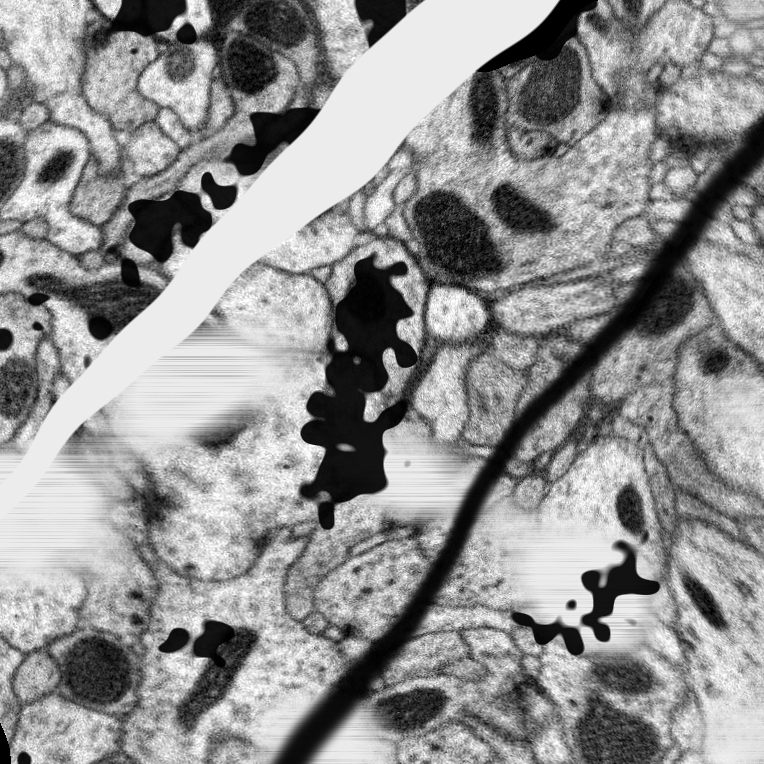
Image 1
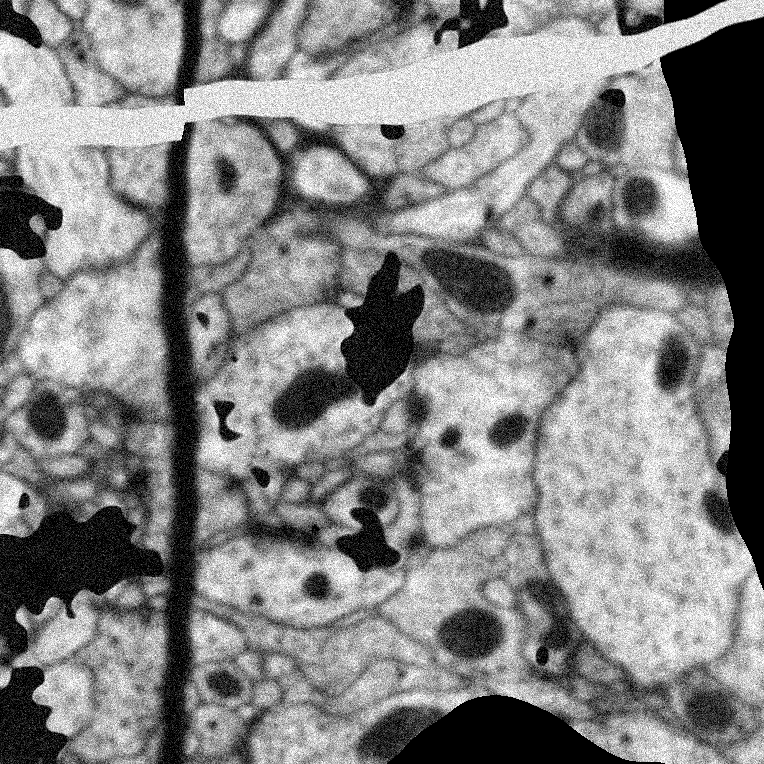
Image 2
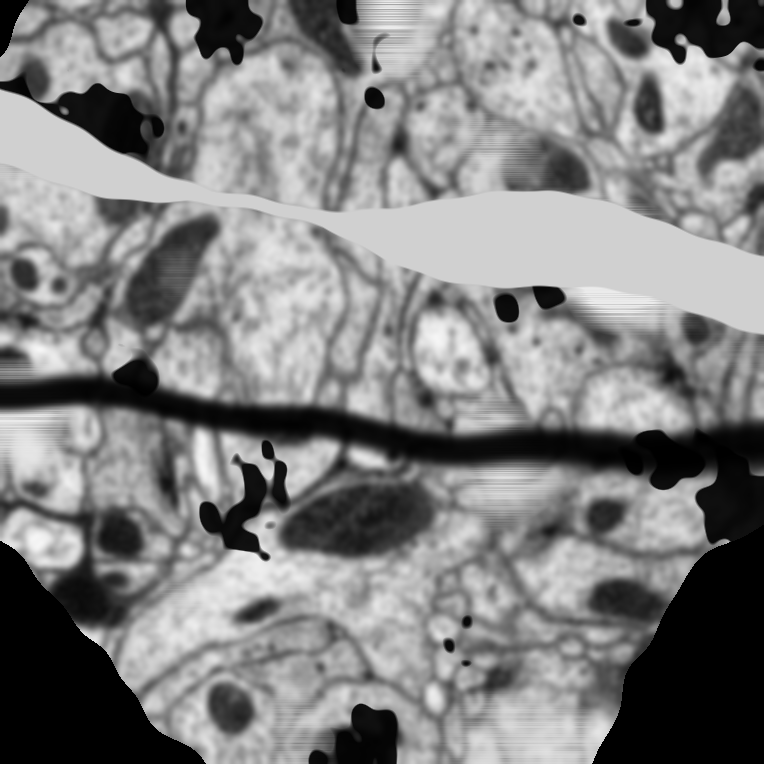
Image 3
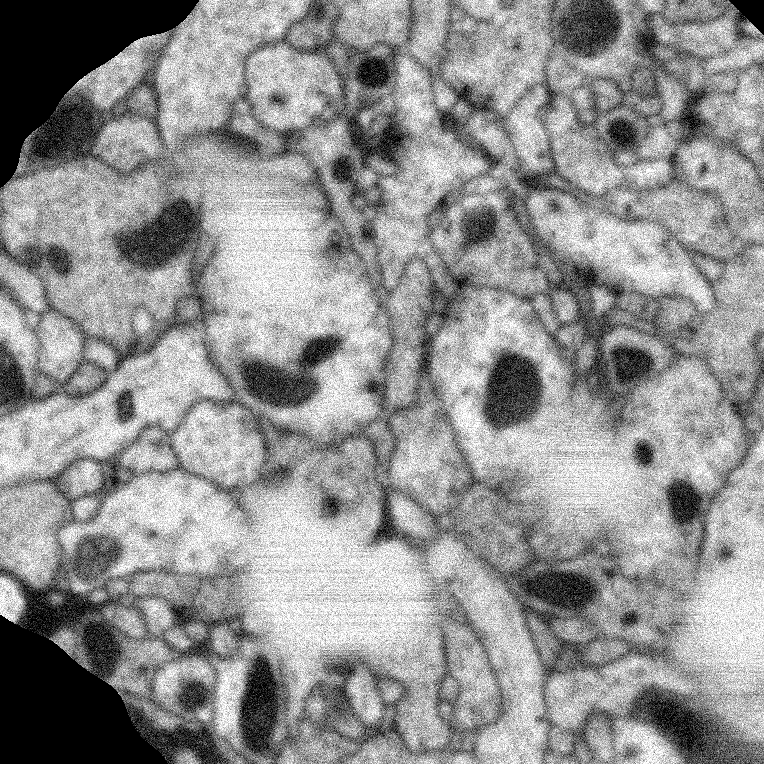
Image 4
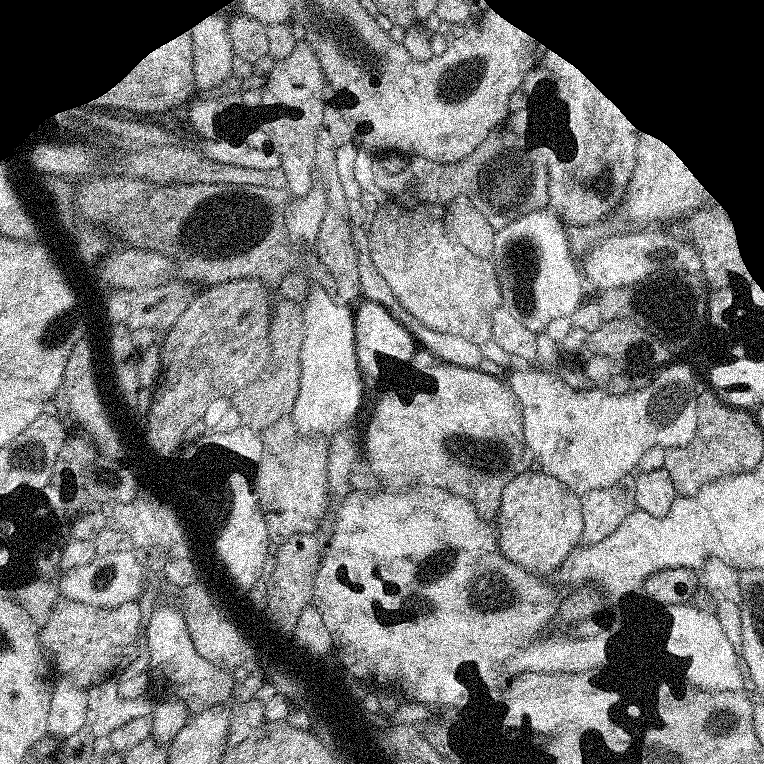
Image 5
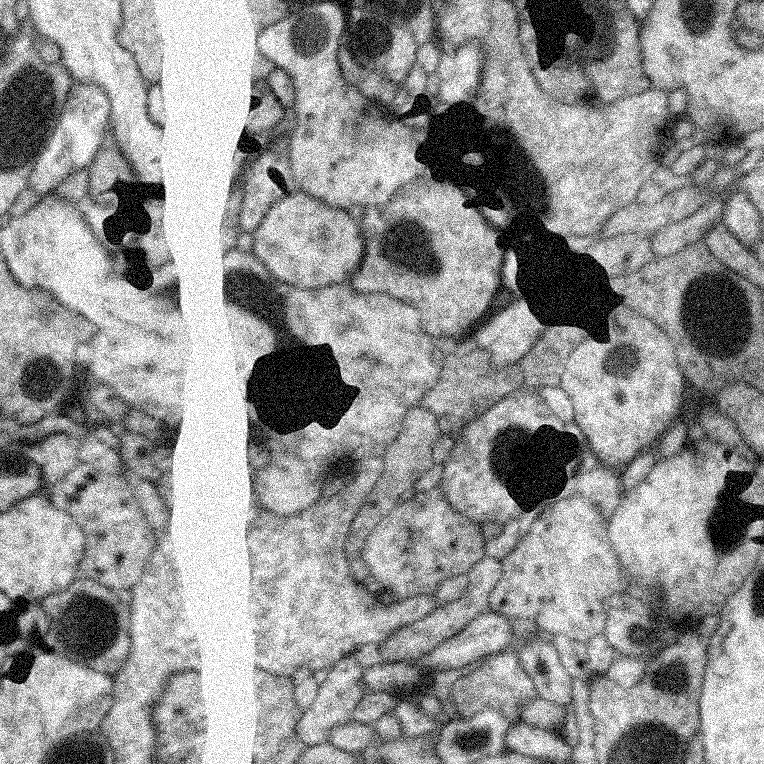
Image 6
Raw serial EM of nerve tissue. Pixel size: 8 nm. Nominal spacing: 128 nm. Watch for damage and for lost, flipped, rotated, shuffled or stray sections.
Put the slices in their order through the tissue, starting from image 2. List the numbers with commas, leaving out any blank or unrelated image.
2, 4, 5, 6, 1, 3

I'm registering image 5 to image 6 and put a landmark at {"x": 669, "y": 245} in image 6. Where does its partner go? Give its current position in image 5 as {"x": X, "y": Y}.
{"x": 310, "y": 213}

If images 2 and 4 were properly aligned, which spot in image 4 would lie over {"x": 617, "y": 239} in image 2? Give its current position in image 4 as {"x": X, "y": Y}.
{"x": 646, "y": 702}

